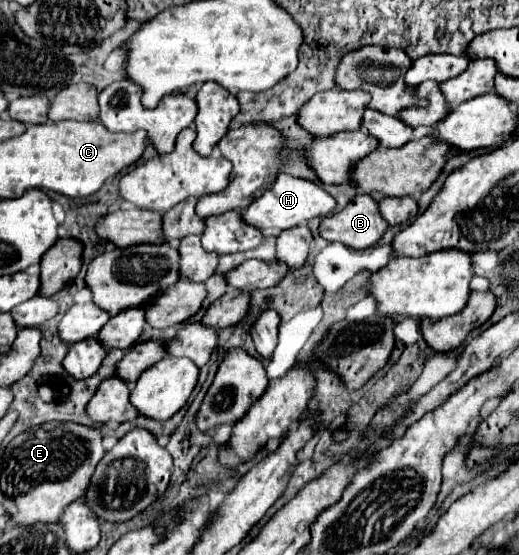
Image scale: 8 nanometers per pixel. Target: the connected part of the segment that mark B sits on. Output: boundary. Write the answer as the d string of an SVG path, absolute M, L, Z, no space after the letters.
M359 194L341 212L323 218L319 232L325 240L363 250L377 244L387 228L389 222L383 220L379 202L371 194Z

